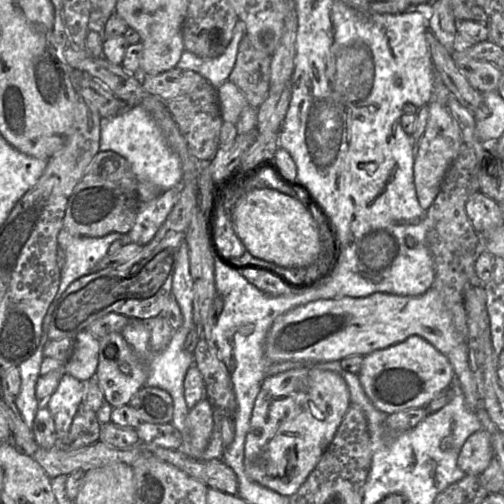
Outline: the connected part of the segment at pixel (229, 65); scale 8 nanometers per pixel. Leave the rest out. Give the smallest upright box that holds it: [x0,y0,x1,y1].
[176,19,245,88]

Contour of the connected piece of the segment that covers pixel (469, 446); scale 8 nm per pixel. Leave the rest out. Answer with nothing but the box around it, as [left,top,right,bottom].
[457,428,494,476]

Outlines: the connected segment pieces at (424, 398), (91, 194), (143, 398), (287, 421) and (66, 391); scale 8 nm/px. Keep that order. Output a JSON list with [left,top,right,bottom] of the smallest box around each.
[[358,335,455,415],[58,151,139,251],[128,386,173,424],[245,367,350,495],[40,372,85,442]]

